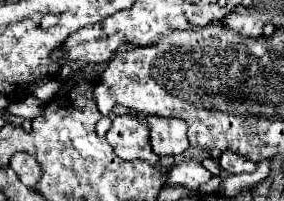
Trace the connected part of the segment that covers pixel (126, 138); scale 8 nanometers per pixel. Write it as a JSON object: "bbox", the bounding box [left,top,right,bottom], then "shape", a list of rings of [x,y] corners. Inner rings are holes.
{"bbox":[107,115,159,165],"shape":[[[133,115],[115,117],[107,131],[107,141],[121,159],[149,159],[153,165],[159,163],[149,149],[149,127]]]}

